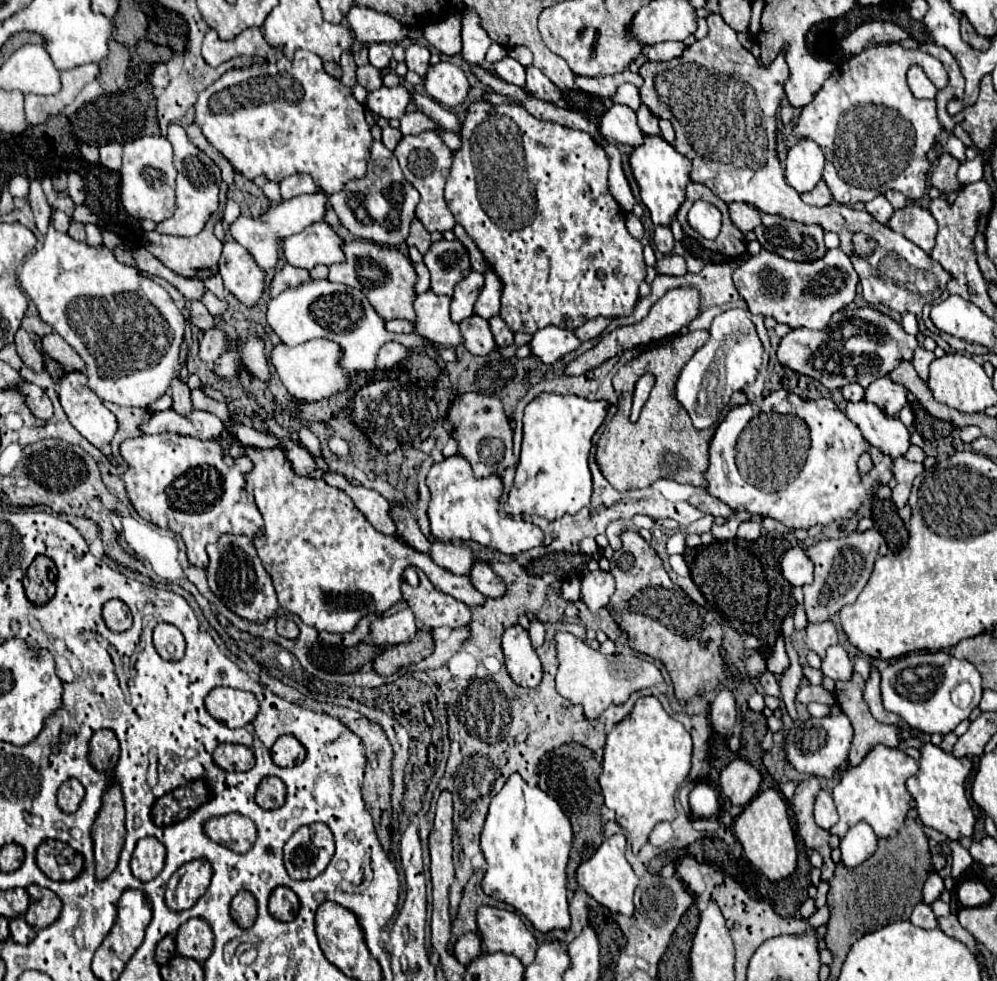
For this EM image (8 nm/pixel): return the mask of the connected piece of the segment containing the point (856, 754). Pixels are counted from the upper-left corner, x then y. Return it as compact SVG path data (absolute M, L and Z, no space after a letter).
M855 671L853 679L837 683L835 693L833 693L837 705L843 709L843 713L849 717L849 721L855 729L855 735L851 741L851 751L849 751L849 765L851 767L859 765L863 761L863 757L875 745L885 745L885 747L899 745L897 727L879 723L871 715L871 711L863 699L863 689L865 689L865 681Z

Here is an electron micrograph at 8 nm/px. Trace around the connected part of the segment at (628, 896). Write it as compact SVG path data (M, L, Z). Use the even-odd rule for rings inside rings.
M617 833L601 843L601 847L595 851L595 855L581 863L577 869L577 883L579 887L591 895L599 905L607 907L611 913L623 913L627 917L633 915L633 891L639 885L639 877L631 869L631 865L625 859L625 835Z

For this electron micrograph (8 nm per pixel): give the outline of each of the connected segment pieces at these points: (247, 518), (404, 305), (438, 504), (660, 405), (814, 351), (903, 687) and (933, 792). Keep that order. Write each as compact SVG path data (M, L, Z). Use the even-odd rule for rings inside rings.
M175 433L139 435L121 445L121 455L129 463L129 469L121 475L121 479L127 485L127 495L135 511L143 519L179 533L187 545L189 563L195 567L205 567L209 563L205 547L207 543L217 541L221 533L247 535L249 539L253 539L253 533L261 529L261 513L245 495L245 473L253 469L253 463L241 455L243 445L239 441L229 449L229 453L235 457L235 465L225 465L223 449L215 441L201 441L195 437L183 437Z
M351 241L343 245L343 253L347 257L347 263L341 265L331 265L329 267L329 281L333 283L343 283L349 287L355 287L365 293L373 309L383 317L383 319L407 319L415 323L415 311L413 311L413 301L417 297L415 293L415 281L417 273L411 265L411 261L399 251L399 249L389 249L389 247L379 247L369 241Z
M461 455L445 457L441 463L435 463L427 475L427 487L431 489L431 501L427 509L431 535L439 541L477 541L483 547L509 555L533 549L543 543L543 533L539 527L524 521L521 515L499 512L499 499L503 493L501 479L497 475L475 479L469 461Z
M689 331L677 335L671 343L643 351L639 357L623 365L613 377L613 387L619 395L619 407L597 443L595 457L599 471L617 491L627 491L629 487L643 489L657 479L673 479L677 483L707 487L703 473L709 467L709 443L715 435L717 425L703 431L695 429L689 413L675 397L675 381L681 369L693 357L693 353L705 345L707 339L709 331ZM645 373L653 373L657 379L653 391L653 409L643 409L639 421L631 423L629 413L635 383Z
M845 307L837 311L831 317L829 325L821 331L799 327L787 333L781 339L777 359L781 365L787 365L797 373L809 375L833 391L845 387L847 383L859 383L861 387L869 387L875 379L887 377L901 361L911 361L917 347L917 337L905 333L893 317L873 307Z
M935 651L935 653L911 653L901 659L891 661L883 671L881 671L881 693L883 693L883 707L895 715L899 715L909 727L919 729L923 733L939 733L947 735L951 733L963 719L969 717L973 707L979 705L981 701L981 675L975 669L973 663L965 659L955 659L953 655L945 651ZM917 665L931 665L931 675L927 679L919 679L913 669ZM959 683L969 683L975 689L973 703L967 709L959 709L951 701L951 691Z
M923 743L919 751L919 773L907 781L907 791L917 803L915 809L919 813L921 823L943 833L953 841L971 837L975 827L975 815L965 791L965 783L973 767L971 761L965 757L955 757L953 753L945 753L941 747L935 747L933 743Z

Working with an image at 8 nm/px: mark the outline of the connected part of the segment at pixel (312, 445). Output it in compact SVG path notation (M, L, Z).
M301 427L299 429L299 439L305 443L305 447L311 451L311 455L315 457L321 457L321 449L319 449L319 439L307 429L307 427Z

